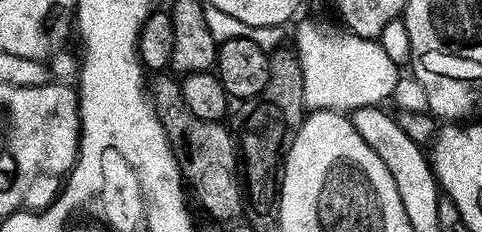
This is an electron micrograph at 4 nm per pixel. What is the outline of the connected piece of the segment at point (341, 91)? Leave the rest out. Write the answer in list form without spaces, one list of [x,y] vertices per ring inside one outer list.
[[[305,18],[295,28],[293,46],[301,62],[302,98],[306,109],[351,112],[365,106],[380,105],[385,98],[390,99],[394,95],[401,70],[376,39],[363,39]]]

